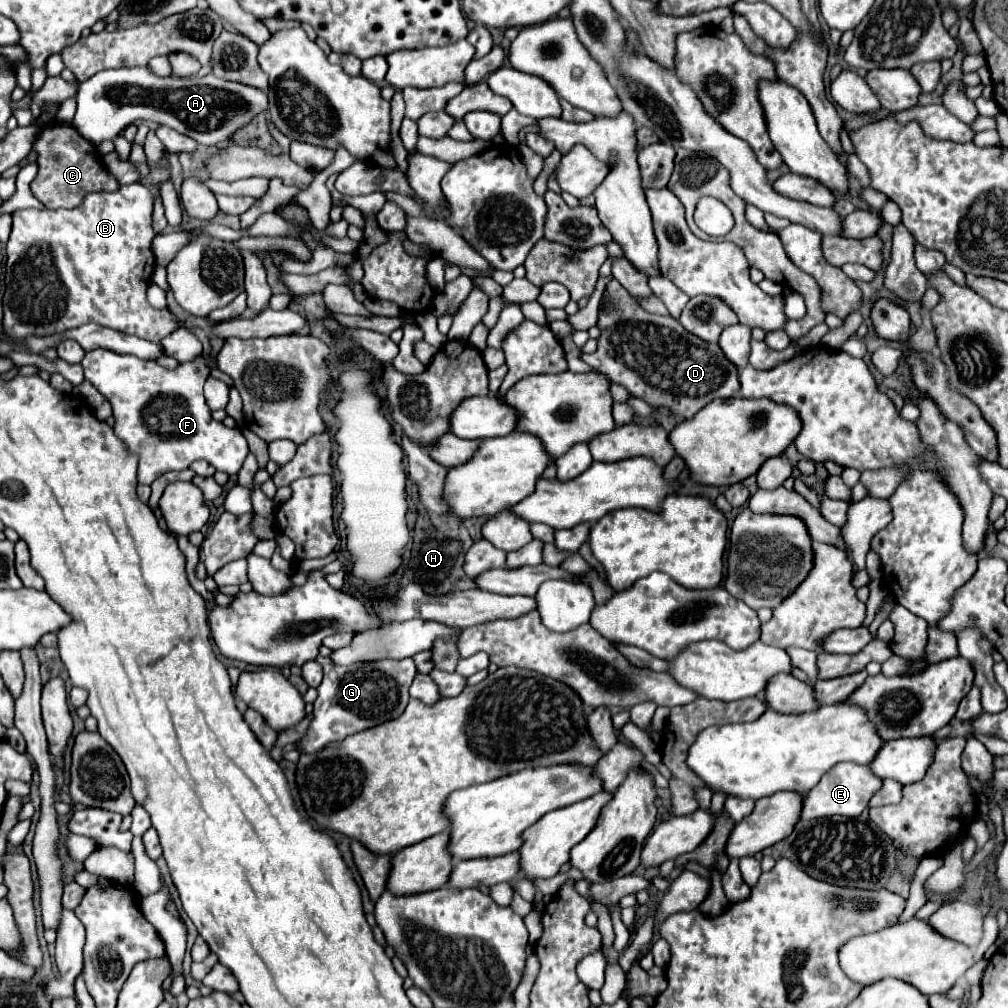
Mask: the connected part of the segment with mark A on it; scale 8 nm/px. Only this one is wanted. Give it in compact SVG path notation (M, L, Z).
M149 67L105 69L79 83L77 113L73 127L91 145L115 141L123 127L139 119L173 127L201 145L215 145L231 139L239 129L249 125L255 115L267 111L267 95L251 85L223 81L215 75L205 77L155 77Z

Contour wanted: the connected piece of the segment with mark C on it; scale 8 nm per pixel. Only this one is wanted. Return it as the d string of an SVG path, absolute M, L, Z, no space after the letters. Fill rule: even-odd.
M59 123L43 125L43 135L35 141L35 151L39 151L39 171L31 183L31 193L47 209L71 209L77 207L91 191L115 191L119 187L115 177L101 163L97 163L97 149L83 143L83 139L75 135L73 127L59 127Z

